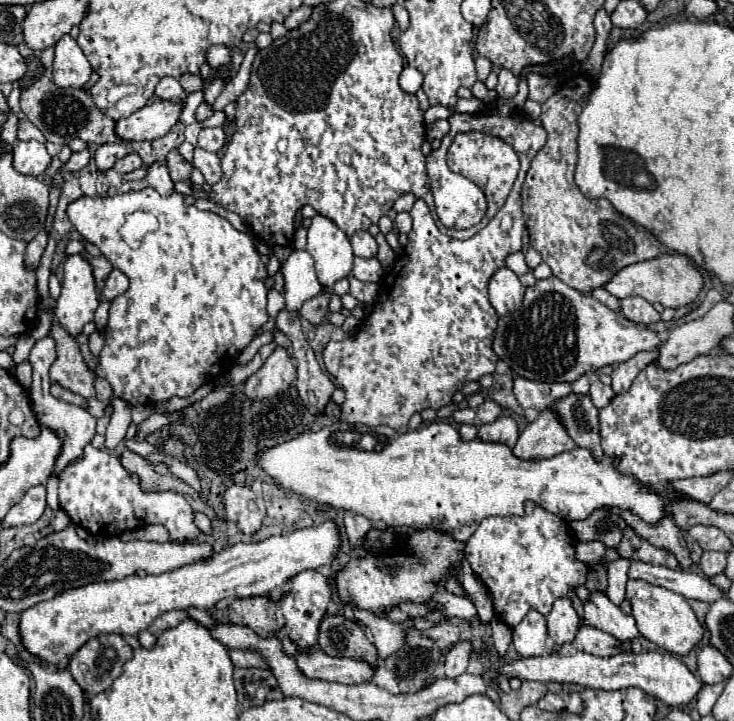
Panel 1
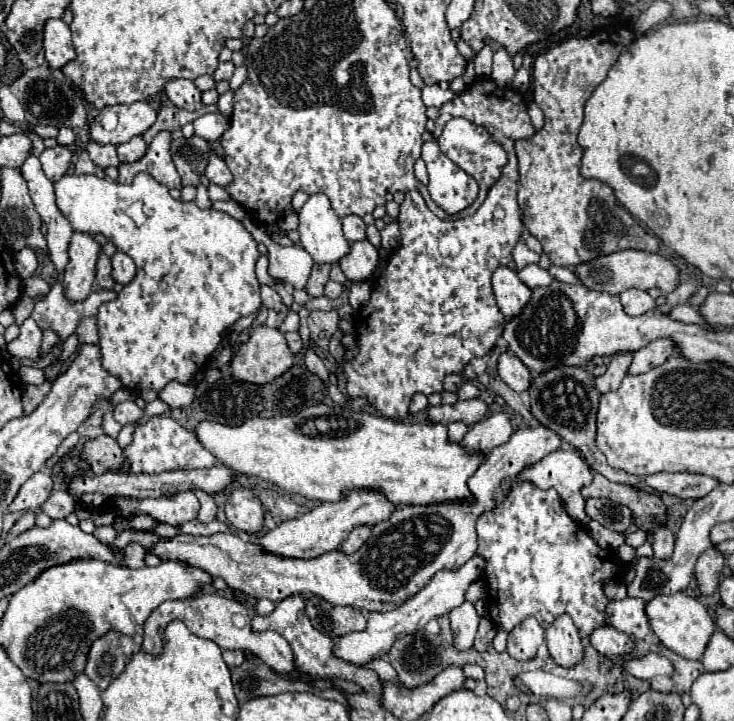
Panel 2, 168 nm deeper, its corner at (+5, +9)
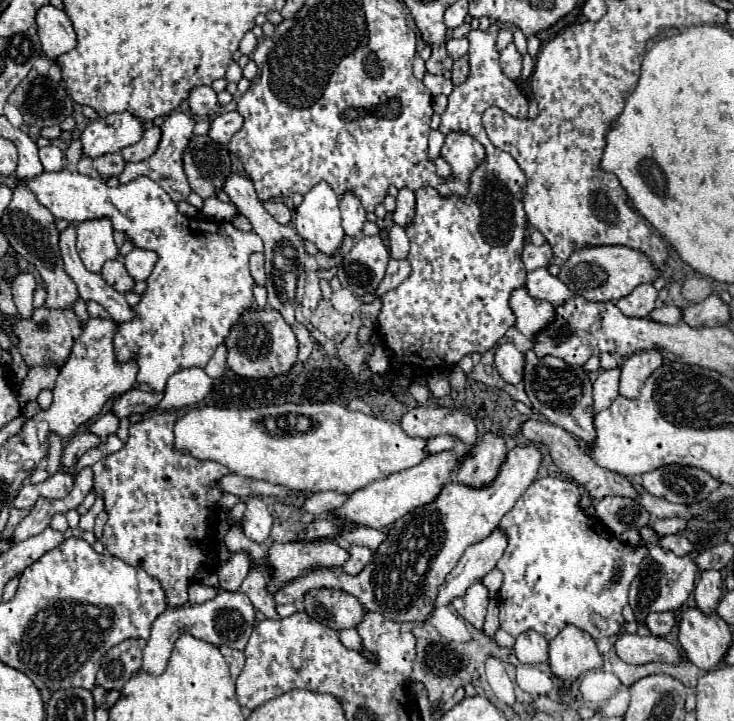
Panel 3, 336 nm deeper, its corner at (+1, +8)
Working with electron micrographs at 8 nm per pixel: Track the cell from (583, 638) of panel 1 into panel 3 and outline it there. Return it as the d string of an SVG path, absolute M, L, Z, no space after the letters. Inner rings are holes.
M622 634L616 640L614 648L626 664L648 664L648 662L680 664L682 660L686 660L674 644L656 636Z

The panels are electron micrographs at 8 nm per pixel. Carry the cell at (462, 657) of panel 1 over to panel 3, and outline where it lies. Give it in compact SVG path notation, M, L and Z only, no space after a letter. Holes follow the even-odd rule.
M482 580L474 582L464 592L464 596L454 598L452 604L462 618L466 618L472 626L482 628L484 616L486 616L486 606L488 606L488 588L482 584Z

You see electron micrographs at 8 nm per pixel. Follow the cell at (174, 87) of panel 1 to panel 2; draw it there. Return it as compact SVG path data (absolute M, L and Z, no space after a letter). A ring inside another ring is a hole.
M172 79L172 81L166 81L164 93L180 109L196 111L196 109L202 107L202 103L200 103L200 95L202 93L188 79Z

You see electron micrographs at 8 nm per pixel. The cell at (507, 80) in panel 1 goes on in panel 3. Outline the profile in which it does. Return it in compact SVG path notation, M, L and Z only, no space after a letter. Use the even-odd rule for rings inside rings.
M508 44L502 52L500 52L500 64L504 74L510 80L518 80L520 78L520 70L522 70L522 54L516 50L514 44Z

